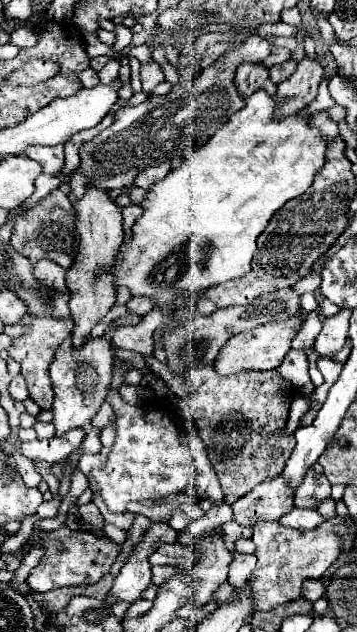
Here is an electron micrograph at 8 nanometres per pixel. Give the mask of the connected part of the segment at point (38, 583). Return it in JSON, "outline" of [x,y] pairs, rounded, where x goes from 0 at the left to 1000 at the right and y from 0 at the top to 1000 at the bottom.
{"outline":[[[174,828],[151,840],[118,840],[112,834],[95,834],[90,850],[62,866],[95,869],[101,862],[123,866],[129,872],[112,891],[95,900],[84,900],[84,910],[73,916],[90,935],[140,935],[140,932],[196,929],[196,926],[263,926],[308,903],[319,884],[336,875],[336,862],[308,856],[303,850],[269,850],[252,837],[207,840],[190,837],[185,828]]]}

